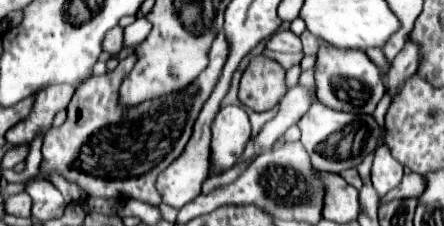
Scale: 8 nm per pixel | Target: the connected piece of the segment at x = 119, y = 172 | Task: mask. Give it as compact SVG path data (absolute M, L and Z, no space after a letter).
M220 32L208 50L206 70L194 82L190 82L184 90L176 90L130 108L120 104L118 94L120 84L132 70L132 64L136 64L136 54L120 60L110 74L86 80L80 88L76 88L68 104L66 122L44 136L42 170L60 172L92 196L116 196L122 200L136 198L158 206L162 198L156 190L156 178L184 152L184 146L192 136L192 126L216 86L226 58L228 42L224 32Z

